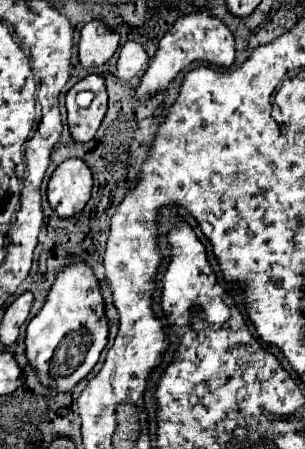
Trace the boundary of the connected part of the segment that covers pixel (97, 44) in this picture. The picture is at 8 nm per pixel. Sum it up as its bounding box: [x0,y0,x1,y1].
[79,20,119,68]

